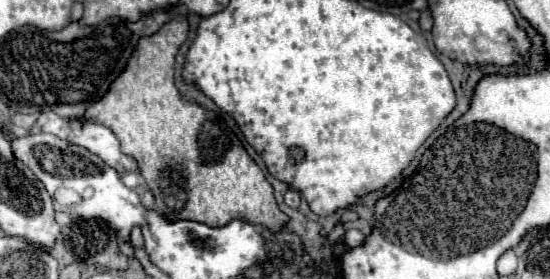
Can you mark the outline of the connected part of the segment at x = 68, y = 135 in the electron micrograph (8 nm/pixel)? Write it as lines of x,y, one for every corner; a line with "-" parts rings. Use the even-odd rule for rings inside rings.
47,111
39,115
29,133
55,133
61,139
69,139
69,143
83,143
89,151
99,155
109,167
117,169
119,173
139,171
137,161
121,153
119,139
105,125
87,119
63,119
57,113

